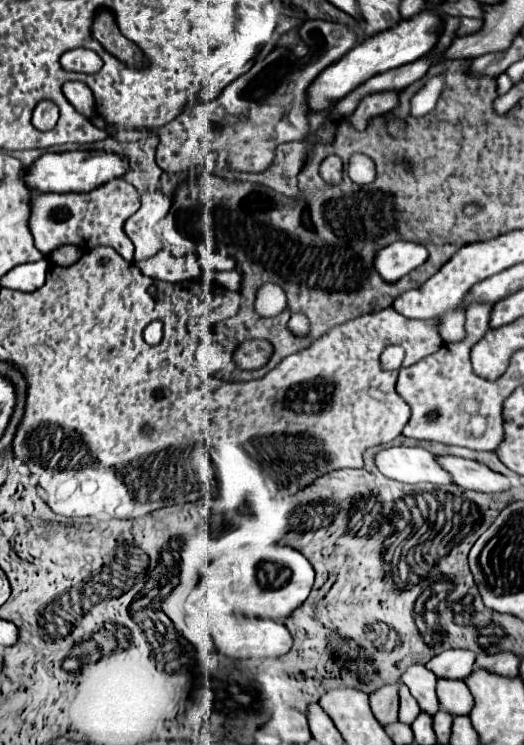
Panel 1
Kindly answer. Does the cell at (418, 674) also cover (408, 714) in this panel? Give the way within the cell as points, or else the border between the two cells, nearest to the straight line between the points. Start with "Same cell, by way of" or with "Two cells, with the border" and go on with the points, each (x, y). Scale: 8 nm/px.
Two cells, with the border (401, 684), (408, 686), (408, 689), (410, 689), (410, 693), (416, 698), (416, 701), (418, 701), (418, 705), (420, 706), (421, 711)

